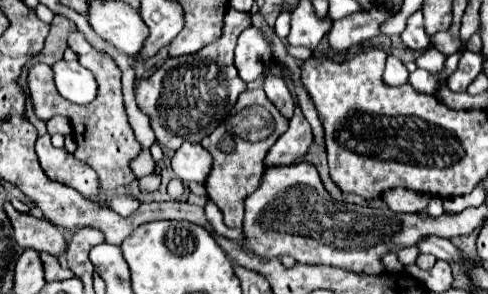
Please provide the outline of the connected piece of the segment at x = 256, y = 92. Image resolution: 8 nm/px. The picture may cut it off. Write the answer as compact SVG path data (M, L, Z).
M253 89L253 91L243 91L237 99L237 103L233 105L233 111L241 111L249 105L261 105L265 109L269 109L269 113L273 115L275 119L275 131L265 139L265 141L259 141L259 143L249 143L249 141L243 141L243 143L237 143L237 149L233 153L223 153L217 149L217 143L219 139L225 135L225 123L219 125L209 137L205 137L201 141L201 145L213 155L213 169L207 177L207 193L209 193L209 199L221 209L223 213L223 223L227 227L243 227L243 213L245 213L245 199L259 187L261 183L261 177L263 177L263 171L265 171L265 155L267 155L267 149L277 141L277 137L289 127L289 119L285 119L285 115L281 115L277 111L277 107L273 107L273 103L269 103L267 95L263 89Z

